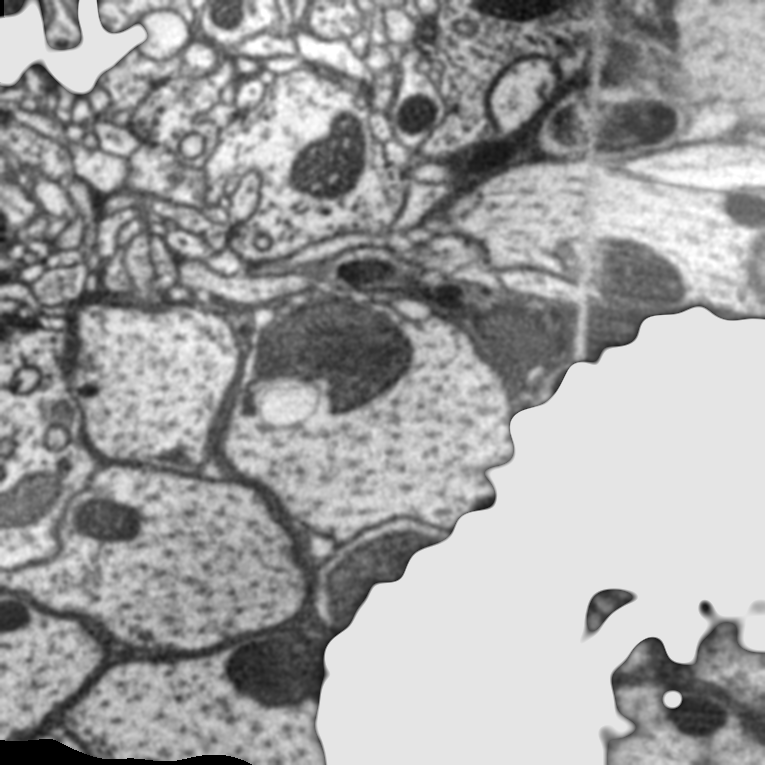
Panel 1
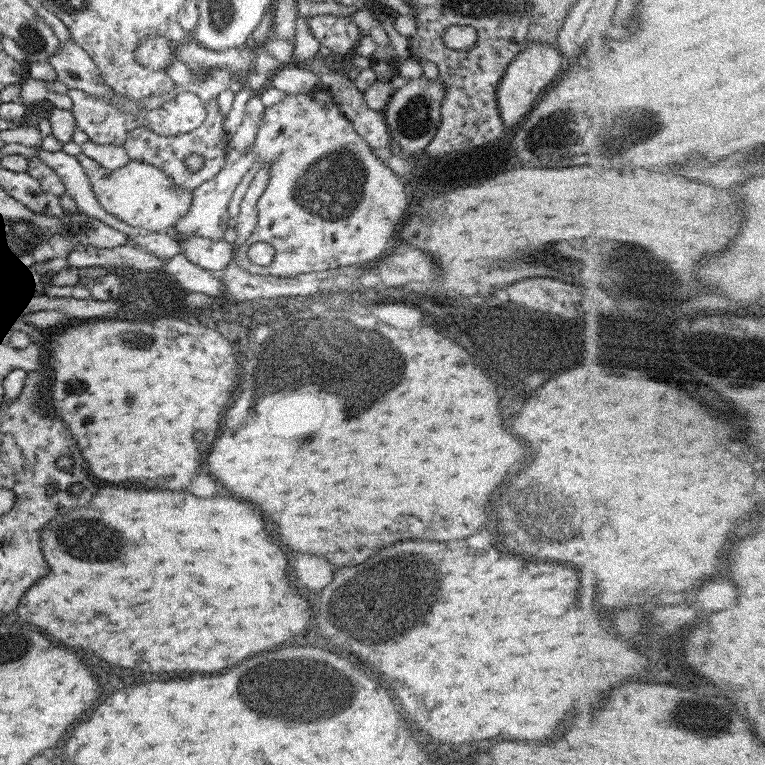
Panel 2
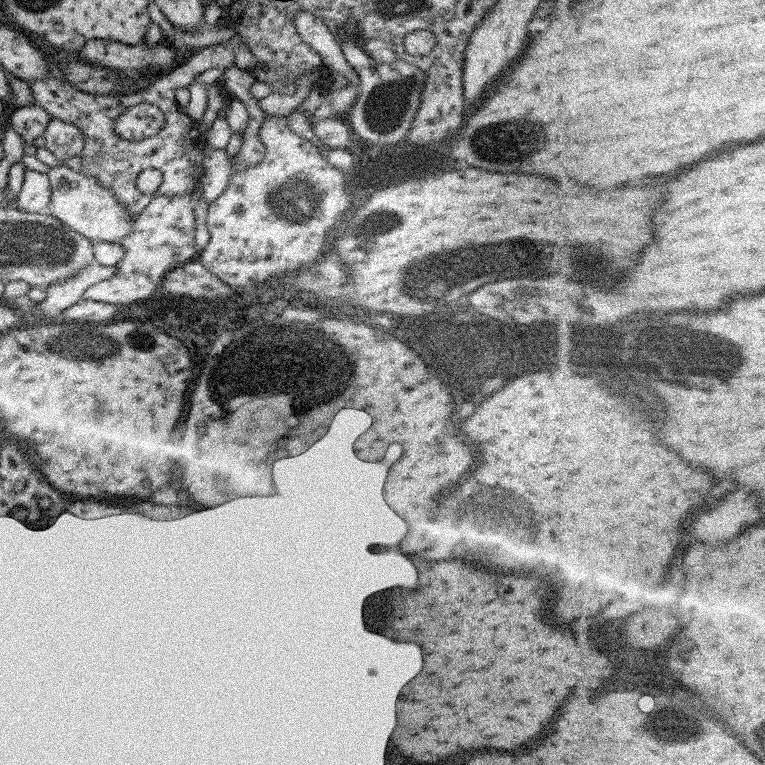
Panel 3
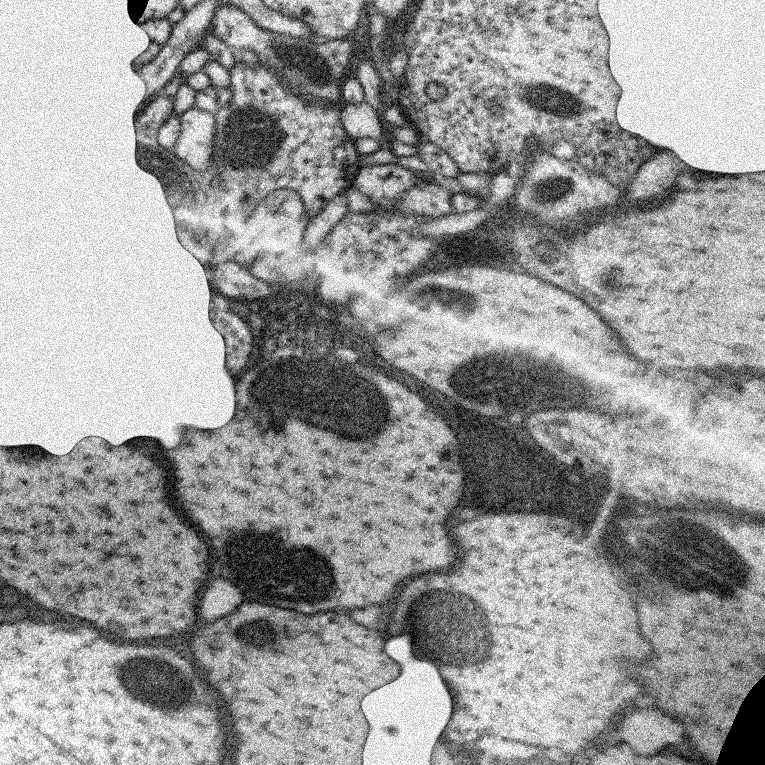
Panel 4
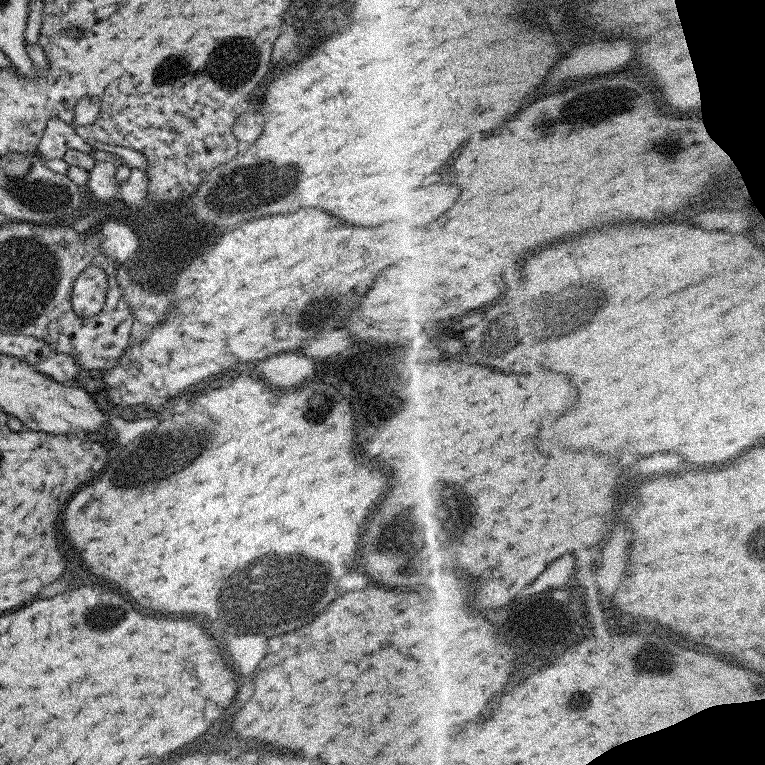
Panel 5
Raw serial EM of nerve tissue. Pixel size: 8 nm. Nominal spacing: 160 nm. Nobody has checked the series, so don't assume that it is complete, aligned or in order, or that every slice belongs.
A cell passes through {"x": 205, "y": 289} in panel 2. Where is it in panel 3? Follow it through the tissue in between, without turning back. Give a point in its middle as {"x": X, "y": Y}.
{"x": 61, "y": 295}

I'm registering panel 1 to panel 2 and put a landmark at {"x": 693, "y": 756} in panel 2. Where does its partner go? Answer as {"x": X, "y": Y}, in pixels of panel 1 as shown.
{"x": 666, "y": 756}

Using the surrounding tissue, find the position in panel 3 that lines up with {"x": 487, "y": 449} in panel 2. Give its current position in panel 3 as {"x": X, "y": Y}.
{"x": 462, "y": 450}

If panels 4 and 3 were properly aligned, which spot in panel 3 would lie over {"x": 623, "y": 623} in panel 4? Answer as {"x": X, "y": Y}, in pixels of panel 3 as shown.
{"x": 628, "y": 448}

